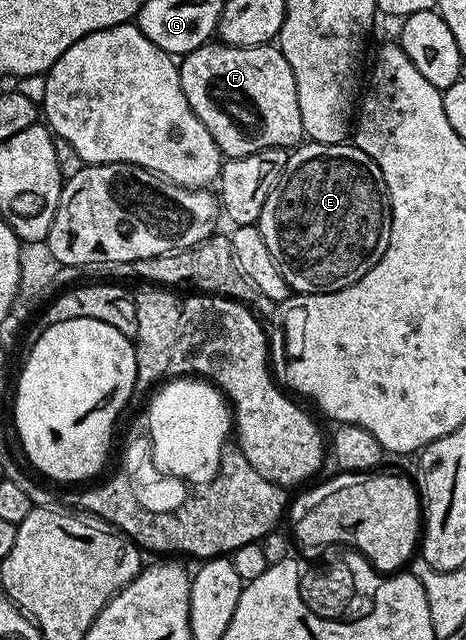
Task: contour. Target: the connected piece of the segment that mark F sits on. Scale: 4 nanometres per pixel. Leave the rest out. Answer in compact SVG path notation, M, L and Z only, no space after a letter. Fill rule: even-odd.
M210 42L199 46L194 52L187 53L180 61L179 67L183 94L187 94L187 102L191 106L191 110L195 110L199 122L203 122L203 126L207 126L207 134L211 134L211 138L215 138L222 157L246 156L247 154L255 154L264 148L284 148L289 150L302 143L305 131L303 130L303 118L299 118L299 94L295 90L295 74L291 74L291 66L287 62L287 58L283 58L280 47L267 43L259 46L233 48L230 44Z

